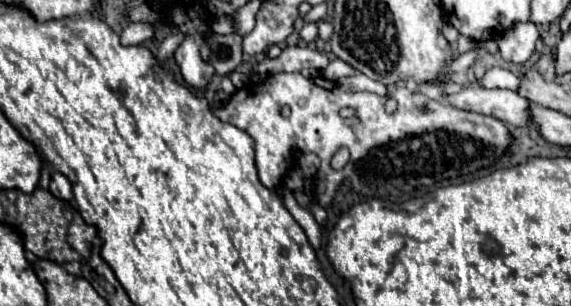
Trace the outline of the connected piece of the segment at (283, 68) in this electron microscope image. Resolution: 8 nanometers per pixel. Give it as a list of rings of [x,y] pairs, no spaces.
[[[291,46],[291,48],[285,48],[279,58],[275,58],[275,60],[265,58],[263,62],[255,64],[253,72],[265,76],[265,74],[273,74],[273,72],[299,72],[303,68],[325,70],[327,66],[329,66],[327,54],[311,50],[311,48]]]

